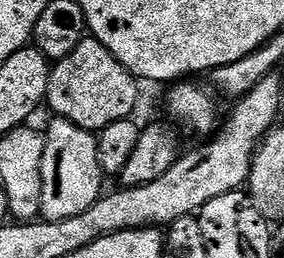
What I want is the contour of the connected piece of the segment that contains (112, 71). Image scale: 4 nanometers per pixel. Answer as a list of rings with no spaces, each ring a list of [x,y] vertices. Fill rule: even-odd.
[[[87,38],[50,69],[45,103],[50,104],[53,115],[70,120],[76,126],[95,134],[112,122],[131,119],[138,104],[139,81],[100,41]]]

